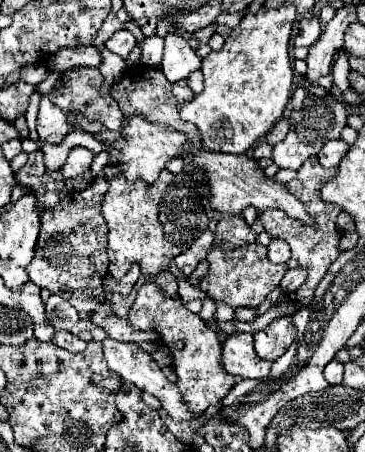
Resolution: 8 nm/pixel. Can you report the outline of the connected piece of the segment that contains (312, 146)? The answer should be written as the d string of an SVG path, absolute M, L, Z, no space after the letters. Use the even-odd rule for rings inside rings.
M329 91L325 97L313 97L309 93L303 101L303 107L289 113L289 121L291 121L291 129L289 129L285 141L281 141L279 145L273 147L273 161L281 169L299 169L307 157L319 153L319 149L325 145L325 141L339 139L343 127L347 125L347 111L345 111L341 97L333 91Z

